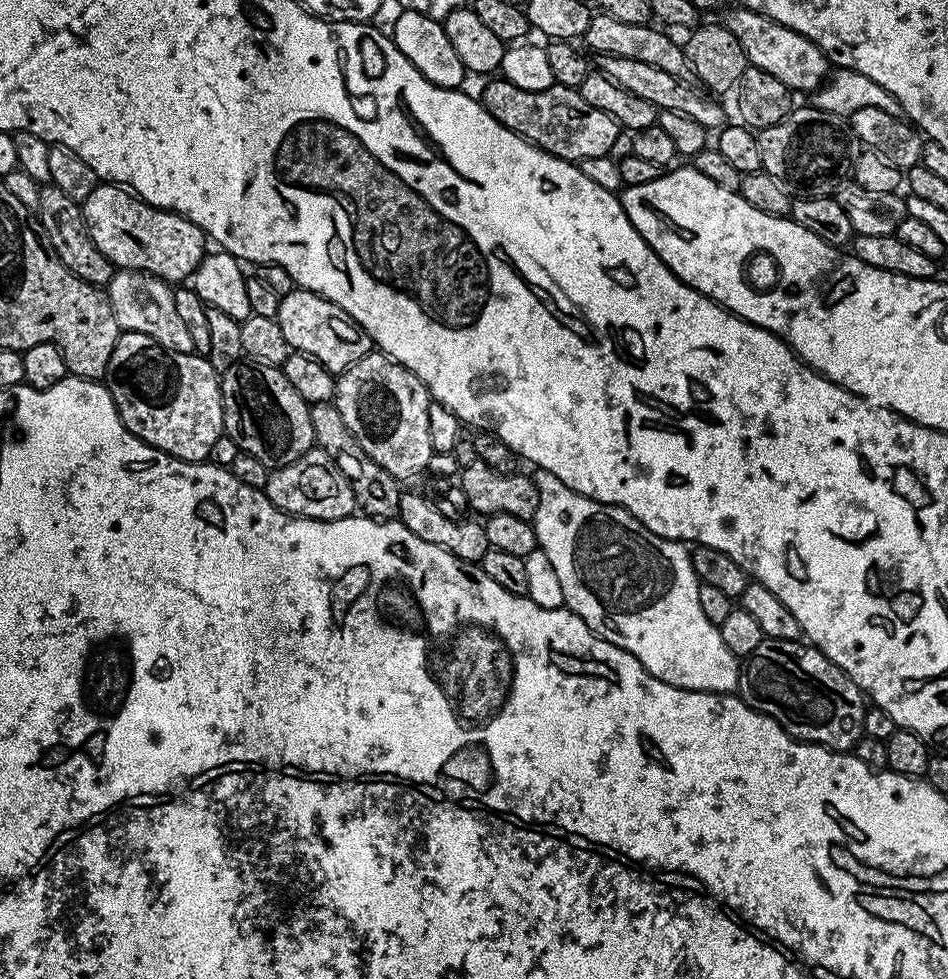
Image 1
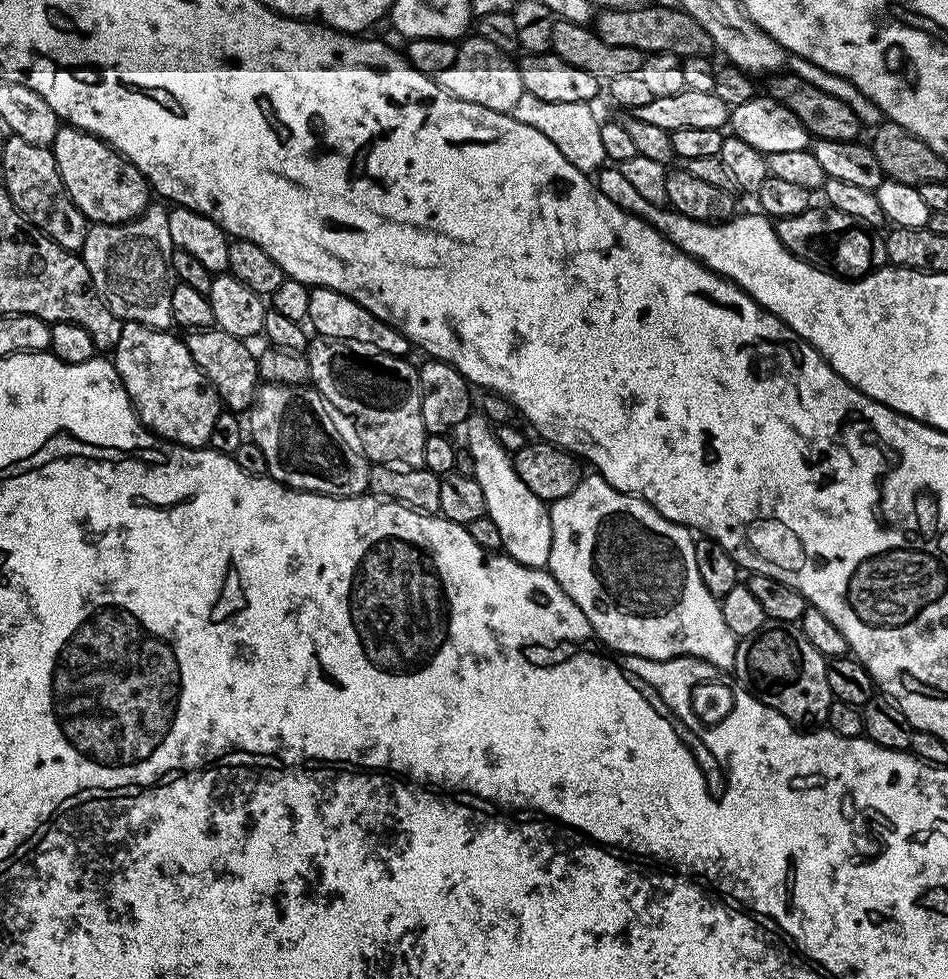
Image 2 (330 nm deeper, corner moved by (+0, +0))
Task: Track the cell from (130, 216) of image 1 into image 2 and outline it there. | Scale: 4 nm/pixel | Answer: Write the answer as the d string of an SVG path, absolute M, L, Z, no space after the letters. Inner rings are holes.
M62 126L50 147L74 206L78 206L78 210L82 210L82 214L92 224L129 224L148 209L148 180L105 140L80 128Z

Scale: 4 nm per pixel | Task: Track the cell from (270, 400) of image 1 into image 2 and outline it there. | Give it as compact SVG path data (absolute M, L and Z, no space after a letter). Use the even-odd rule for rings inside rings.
M215 326L207 330L189 331L186 343L194 362L204 371L208 383L216 389L216 395L220 397L223 407L237 414L247 413L252 407L256 389L261 383L256 356L247 348L249 345Z

